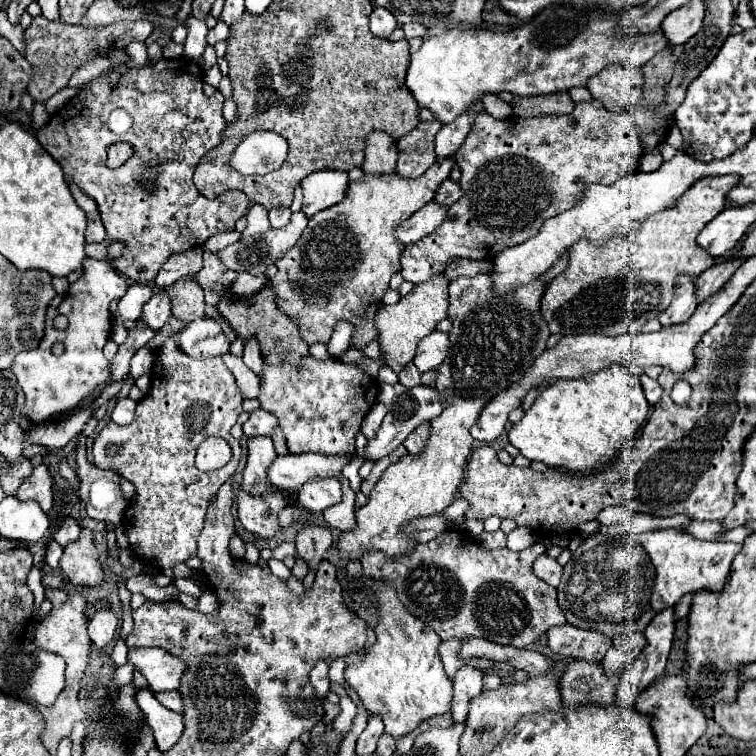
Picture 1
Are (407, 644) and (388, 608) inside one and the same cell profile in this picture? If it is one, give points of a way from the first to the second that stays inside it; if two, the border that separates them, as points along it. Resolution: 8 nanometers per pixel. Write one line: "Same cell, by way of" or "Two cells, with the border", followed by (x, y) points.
Same cell, by way of (395, 631)

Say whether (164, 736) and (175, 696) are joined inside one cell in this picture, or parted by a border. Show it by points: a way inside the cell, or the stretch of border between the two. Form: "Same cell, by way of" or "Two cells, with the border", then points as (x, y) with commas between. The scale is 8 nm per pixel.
Two cells, with the border (154, 693), (155, 699), (157, 699), (157, 701), (159, 701), (161, 705), (164, 705), (165, 707), (167, 707), (167, 709), (182, 713)

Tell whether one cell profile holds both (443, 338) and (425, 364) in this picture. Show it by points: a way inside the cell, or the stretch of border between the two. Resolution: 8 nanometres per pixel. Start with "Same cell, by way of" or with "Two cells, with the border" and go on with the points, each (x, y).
Same cell, by way of (425, 362)

